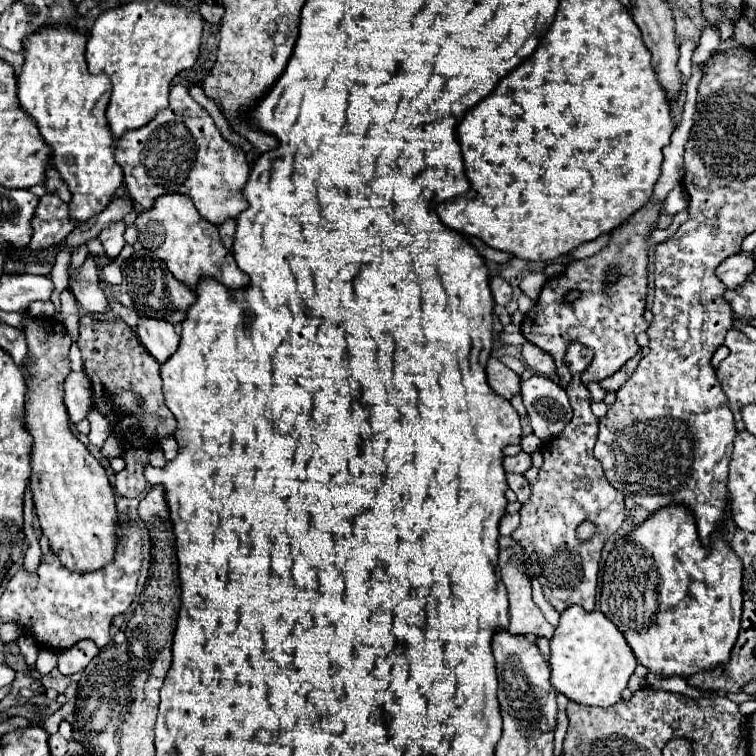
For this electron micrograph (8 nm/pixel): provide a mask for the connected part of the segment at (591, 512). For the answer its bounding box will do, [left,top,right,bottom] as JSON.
[512,377,626,613]

